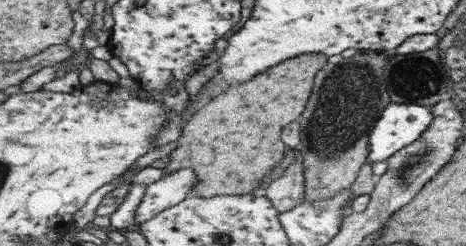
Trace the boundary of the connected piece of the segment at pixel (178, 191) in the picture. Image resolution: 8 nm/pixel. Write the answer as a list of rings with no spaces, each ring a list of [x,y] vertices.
[[[184,168],[182,172],[163,175],[160,180],[147,186],[142,204],[137,210],[135,228],[186,200],[196,185],[196,172],[192,168]]]

